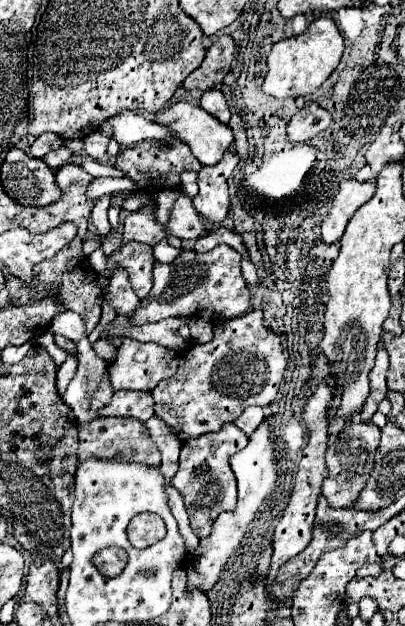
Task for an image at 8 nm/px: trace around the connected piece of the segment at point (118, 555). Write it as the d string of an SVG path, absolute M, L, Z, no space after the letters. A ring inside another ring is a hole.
M106 547L94 555L94 565L104 577L116 577L124 571L128 563L128 555L120 547Z

